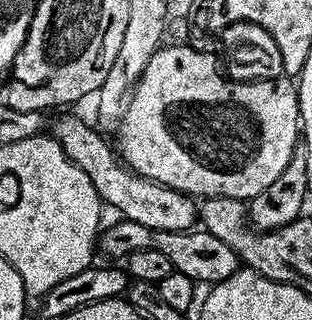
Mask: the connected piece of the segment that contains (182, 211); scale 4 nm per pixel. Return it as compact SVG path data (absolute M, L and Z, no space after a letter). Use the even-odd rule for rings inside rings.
M73 114L52 119L51 137L63 148L63 152L95 184L95 192L106 207L114 206L126 222L138 222L143 228L155 228L159 232L183 232L194 229L199 222L199 206L190 195L167 188L163 184L143 178L118 161L119 154L112 145L105 143L106 135L96 125L84 122Z

